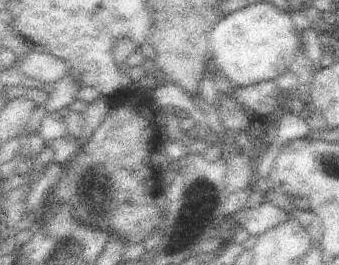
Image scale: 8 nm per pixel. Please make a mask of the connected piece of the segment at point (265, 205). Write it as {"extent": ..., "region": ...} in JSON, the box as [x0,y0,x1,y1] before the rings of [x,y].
{"extent":[232,200,291,239],"region":[[[263,200],[260,204],[250,205],[236,212],[232,222],[236,228],[246,228],[247,232],[255,239],[270,228],[275,228],[281,222],[289,220],[289,218],[291,218],[289,212],[281,210],[271,201]]]}

